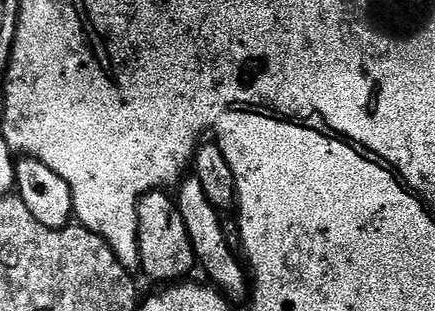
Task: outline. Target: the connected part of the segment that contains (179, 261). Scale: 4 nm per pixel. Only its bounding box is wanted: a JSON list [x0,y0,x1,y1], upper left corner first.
[138,190,196,285]

